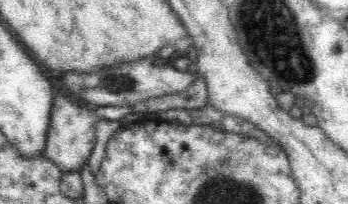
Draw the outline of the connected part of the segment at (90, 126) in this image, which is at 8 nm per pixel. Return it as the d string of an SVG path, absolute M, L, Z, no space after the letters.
M59 93L53 97L44 155L62 172L79 172L86 165L97 142L95 132L99 120L93 109L88 109L87 105L79 105Z

